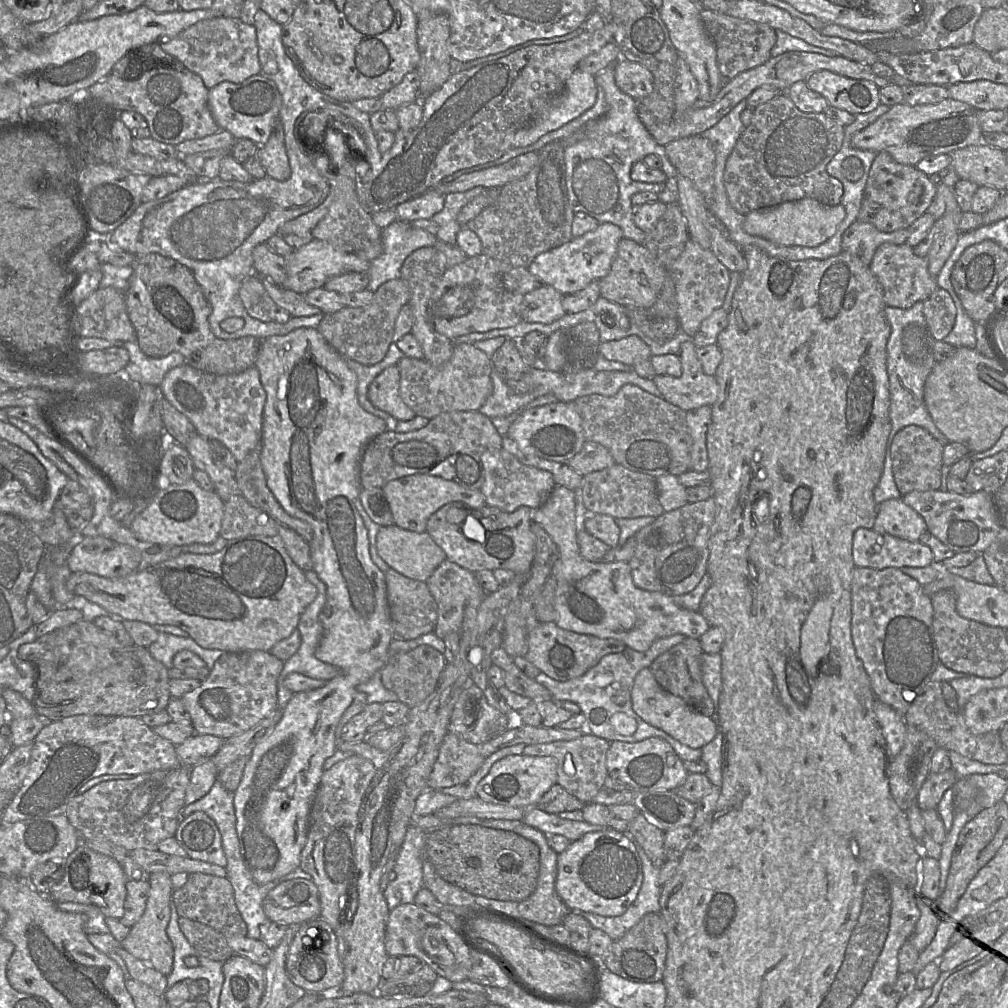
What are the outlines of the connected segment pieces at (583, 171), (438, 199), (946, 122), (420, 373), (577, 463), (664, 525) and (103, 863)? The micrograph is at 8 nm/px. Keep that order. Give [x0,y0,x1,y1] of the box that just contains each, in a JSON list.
[[564,64,678,244],[395,190,445,222],[852,98,984,166],[397,343,493,420],[566,441,616,476],[628,496,716,596],[50,843,128,919]]

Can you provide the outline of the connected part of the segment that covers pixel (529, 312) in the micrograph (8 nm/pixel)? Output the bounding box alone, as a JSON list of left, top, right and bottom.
[522,285,564,324]

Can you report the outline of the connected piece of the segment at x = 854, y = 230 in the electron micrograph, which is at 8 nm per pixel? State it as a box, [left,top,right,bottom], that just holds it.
[842,220,910,264]

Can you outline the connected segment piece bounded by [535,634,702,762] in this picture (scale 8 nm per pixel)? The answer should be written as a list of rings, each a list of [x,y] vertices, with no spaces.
[[[674,634],[657,639],[644,652],[626,646],[620,653],[605,655],[585,674],[568,681],[556,681],[544,673],[540,673],[535,680],[550,691],[552,700],[570,701],[577,704],[586,718],[585,731],[592,735],[610,742],[639,742],[650,737],[658,737],[666,741],[683,762],[699,761],[702,758],[701,749],[690,748],[664,731],[644,722],[633,711],[631,702],[631,690],[637,673],[643,668],[649,668],[658,656],[681,643],[685,638],[682,634]]]

